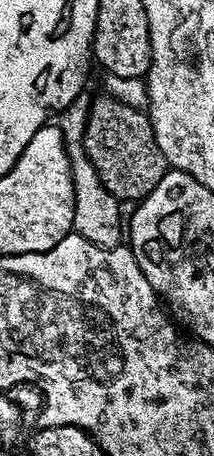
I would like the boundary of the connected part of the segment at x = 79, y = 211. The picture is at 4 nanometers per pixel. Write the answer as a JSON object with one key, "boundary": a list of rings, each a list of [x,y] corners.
{"boundary":[[[79,95],[74,101],[68,102],[59,113],[61,116],[59,128],[65,134],[65,149],[69,152],[71,175],[75,187],[73,232],[78,233],[80,237],[87,239],[93,245],[104,249],[115,249],[123,241],[123,217],[121,221],[123,205],[115,195],[111,195],[111,191],[107,191],[103,179],[99,179],[99,171],[95,171],[95,163],[91,163],[85,150],[85,125],[89,122],[90,108],[90,98]]]}

